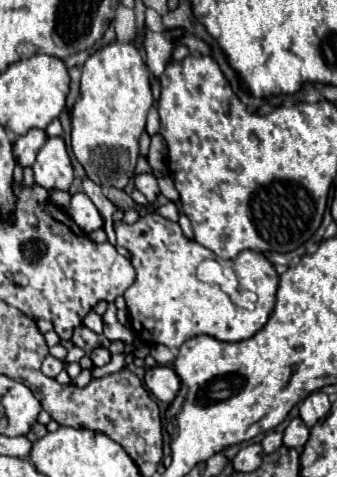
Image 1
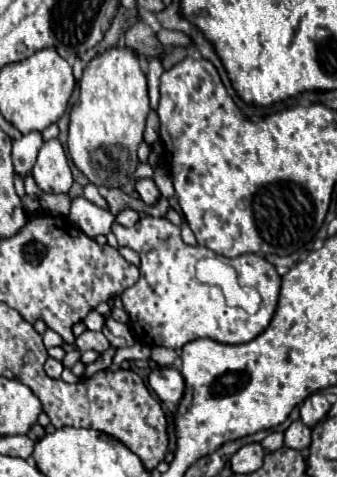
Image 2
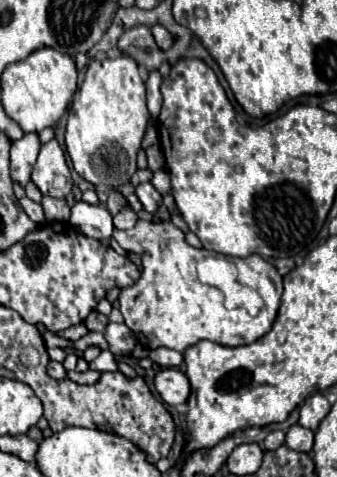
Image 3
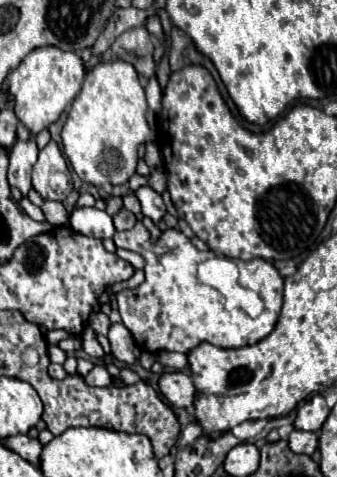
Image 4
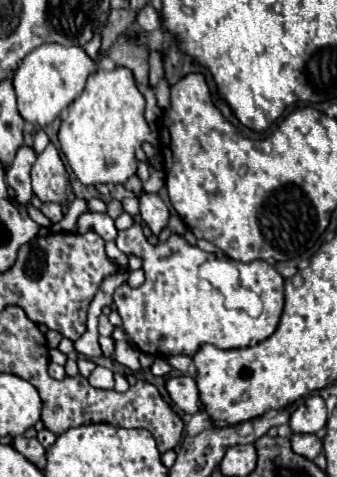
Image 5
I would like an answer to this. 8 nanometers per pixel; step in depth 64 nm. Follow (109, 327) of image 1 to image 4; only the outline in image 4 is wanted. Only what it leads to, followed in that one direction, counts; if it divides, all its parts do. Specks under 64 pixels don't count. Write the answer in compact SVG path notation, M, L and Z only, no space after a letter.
M112 324L108 340L112 344L112 356L116 360L132 366L136 362L136 356L140 356L140 348L124 324Z

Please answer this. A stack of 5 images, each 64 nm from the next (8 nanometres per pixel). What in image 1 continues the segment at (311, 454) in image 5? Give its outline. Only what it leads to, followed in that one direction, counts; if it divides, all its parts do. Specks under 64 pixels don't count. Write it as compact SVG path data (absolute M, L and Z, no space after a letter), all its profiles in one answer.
M294 418L294 420L288 424L288 428L284 430L284 444L286 444L288 448L302 450L304 444L308 442L308 438L310 438L310 430L308 430L308 426L306 426L300 418Z

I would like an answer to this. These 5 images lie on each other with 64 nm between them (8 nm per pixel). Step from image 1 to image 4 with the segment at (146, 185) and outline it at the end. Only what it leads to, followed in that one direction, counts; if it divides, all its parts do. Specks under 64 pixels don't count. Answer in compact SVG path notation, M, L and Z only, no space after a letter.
M142 186L142 188L136 192L136 196L138 196L140 204L142 204L142 214L144 214L146 218L150 218L154 224L158 224L158 222L164 218L164 214L166 214L166 206L164 206L160 194L154 192L154 190L148 188L148 186Z

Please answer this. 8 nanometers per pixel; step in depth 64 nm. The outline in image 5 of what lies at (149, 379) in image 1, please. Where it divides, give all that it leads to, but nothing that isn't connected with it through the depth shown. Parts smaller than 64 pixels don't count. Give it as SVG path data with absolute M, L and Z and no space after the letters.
M190 376L170 378L166 388L168 388L168 394L170 394L172 402L180 410L184 410L186 414L200 412L200 396L198 396L198 386L196 386L194 378L190 378Z

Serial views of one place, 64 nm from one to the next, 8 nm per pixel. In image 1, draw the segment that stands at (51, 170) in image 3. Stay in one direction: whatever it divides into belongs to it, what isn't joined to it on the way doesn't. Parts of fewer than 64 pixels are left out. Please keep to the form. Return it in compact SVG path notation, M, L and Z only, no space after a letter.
M48 138L42 150L38 152L38 158L32 166L34 180L38 186L50 190L68 190L74 174L70 156L66 152L62 138Z

